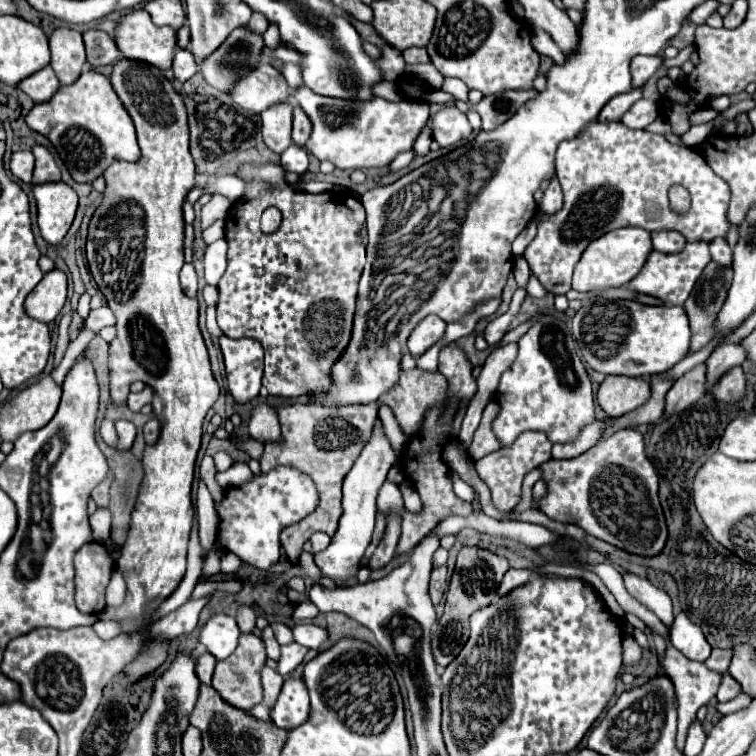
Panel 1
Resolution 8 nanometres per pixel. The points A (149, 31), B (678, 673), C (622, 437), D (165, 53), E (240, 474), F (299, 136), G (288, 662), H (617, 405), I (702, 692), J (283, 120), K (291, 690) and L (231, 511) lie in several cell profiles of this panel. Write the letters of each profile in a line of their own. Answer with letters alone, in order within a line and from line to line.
A D
B I
C
E
F
G
H
J
K
L

